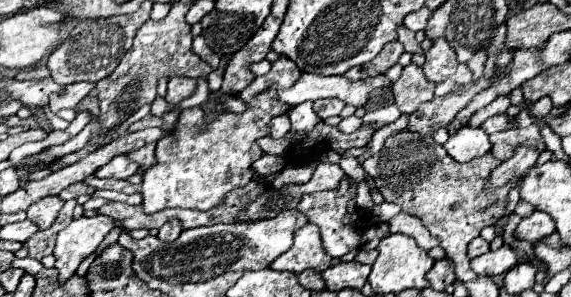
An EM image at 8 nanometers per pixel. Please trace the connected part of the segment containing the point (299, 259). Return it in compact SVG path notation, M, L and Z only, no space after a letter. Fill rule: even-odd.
M304 225L298 231L294 231L294 245L282 253L278 259L270 263L270 269L274 271L290 271L290 273L300 273L306 269L316 269L324 271L330 267L330 255L326 255L318 227L314 225Z

